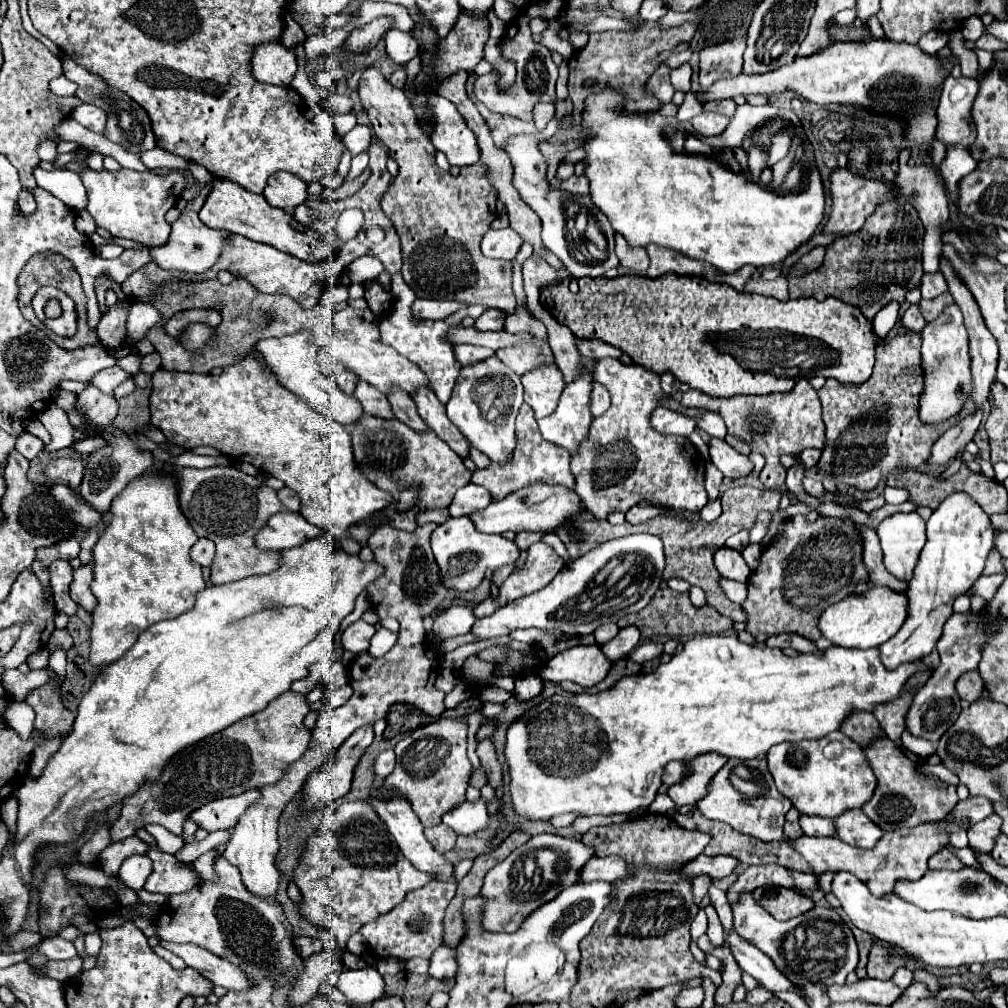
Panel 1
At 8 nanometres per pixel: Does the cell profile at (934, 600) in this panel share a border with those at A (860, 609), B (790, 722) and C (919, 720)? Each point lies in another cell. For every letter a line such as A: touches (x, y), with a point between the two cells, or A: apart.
A: touches (902, 623)
B: touches (897, 666)
C: touches (942, 630)

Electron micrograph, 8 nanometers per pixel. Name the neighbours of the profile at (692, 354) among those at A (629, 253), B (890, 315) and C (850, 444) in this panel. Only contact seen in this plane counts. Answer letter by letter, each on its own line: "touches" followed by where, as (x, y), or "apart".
A: touches (634, 272)
B: touches (874, 331)
C: touches (851, 385)

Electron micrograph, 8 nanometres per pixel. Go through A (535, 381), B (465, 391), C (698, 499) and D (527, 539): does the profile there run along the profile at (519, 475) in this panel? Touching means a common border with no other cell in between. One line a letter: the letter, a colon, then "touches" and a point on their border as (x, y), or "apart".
A: touches (531, 409)
B: touches (514, 436)
C: touches (572, 473)
D: apart

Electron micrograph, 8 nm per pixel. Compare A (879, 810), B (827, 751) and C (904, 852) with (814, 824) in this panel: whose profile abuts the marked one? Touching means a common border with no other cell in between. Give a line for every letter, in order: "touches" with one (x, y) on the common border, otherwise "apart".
A: apart
B: touches (816, 816)
C: touches (817, 835)

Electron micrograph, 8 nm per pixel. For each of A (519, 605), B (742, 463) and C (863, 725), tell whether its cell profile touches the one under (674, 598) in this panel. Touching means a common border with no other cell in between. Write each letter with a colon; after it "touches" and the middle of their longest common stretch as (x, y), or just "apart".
A: touches (640, 609)
B: apart
C: apart

